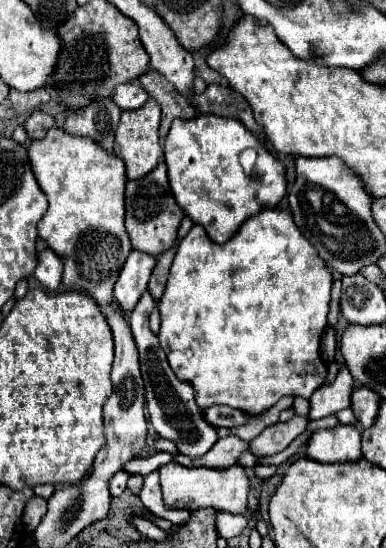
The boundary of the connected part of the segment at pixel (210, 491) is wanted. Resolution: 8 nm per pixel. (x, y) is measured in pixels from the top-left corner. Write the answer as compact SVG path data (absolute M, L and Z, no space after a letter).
M166 463L160 467L160 485L162 485L162 499L168 509L188 509L196 511L202 507L212 507L216 511L228 511L228 513L248 513L252 517L252 511L248 509L248 477L246 471L236 463L228 467L226 471L210 469L210 467L184 467L178 463Z

